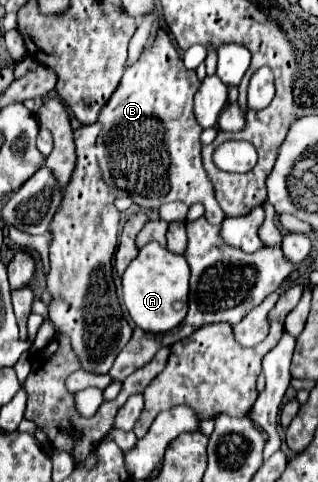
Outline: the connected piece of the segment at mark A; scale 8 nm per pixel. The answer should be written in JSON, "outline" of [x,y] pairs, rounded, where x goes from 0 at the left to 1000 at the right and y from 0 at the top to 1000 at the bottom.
{"outline":[[[491,500],[453,508],[384,571],[390,633],[415,666],[472,691],[528,691],[560,678],[591,645],[591,579],[597,562],[579,529],[547,529]]]}

